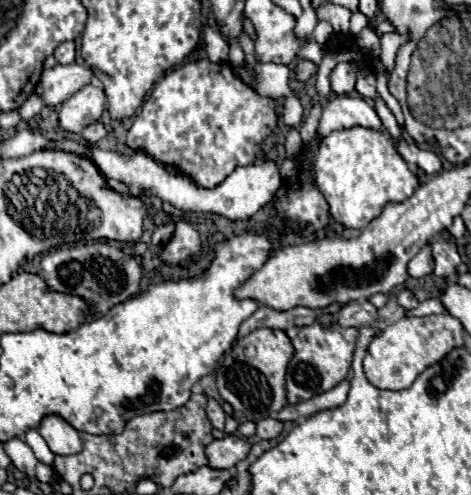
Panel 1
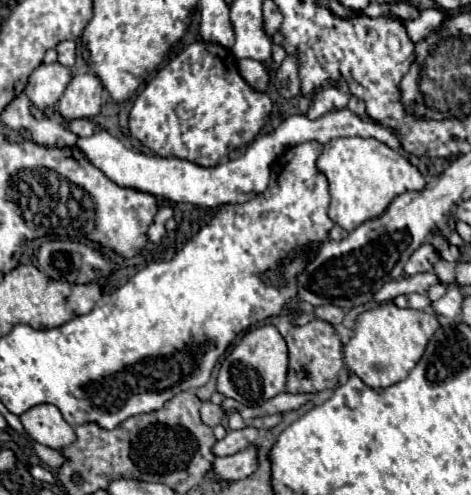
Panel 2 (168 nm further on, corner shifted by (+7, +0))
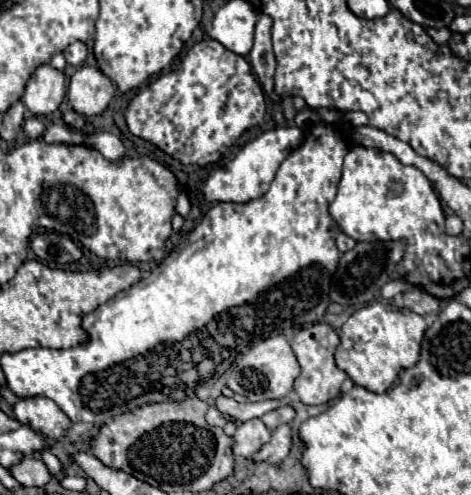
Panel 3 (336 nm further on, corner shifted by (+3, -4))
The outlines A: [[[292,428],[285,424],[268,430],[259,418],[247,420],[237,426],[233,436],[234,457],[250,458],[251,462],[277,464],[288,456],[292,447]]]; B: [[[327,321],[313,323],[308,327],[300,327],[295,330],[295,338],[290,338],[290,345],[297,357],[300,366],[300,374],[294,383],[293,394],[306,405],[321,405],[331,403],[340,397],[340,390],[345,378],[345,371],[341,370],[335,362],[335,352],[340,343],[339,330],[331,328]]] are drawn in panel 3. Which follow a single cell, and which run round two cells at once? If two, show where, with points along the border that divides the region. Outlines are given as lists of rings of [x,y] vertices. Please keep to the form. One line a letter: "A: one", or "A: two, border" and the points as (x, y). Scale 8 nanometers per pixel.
A: two, border (272, 431), (269, 439), (249, 457)
B: one

